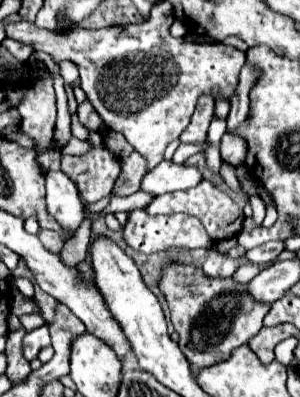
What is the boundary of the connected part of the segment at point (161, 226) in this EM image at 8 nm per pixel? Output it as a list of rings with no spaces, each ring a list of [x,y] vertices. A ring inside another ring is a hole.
[[[136,209],[130,213],[128,223],[124,225],[124,239],[132,249],[142,251],[142,253],[156,253],[156,251],[164,251],[168,247],[186,247],[186,249],[204,247],[206,249],[214,243],[196,217],[190,217],[190,215],[158,215],[158,217],[152,217],[142,209]]]

